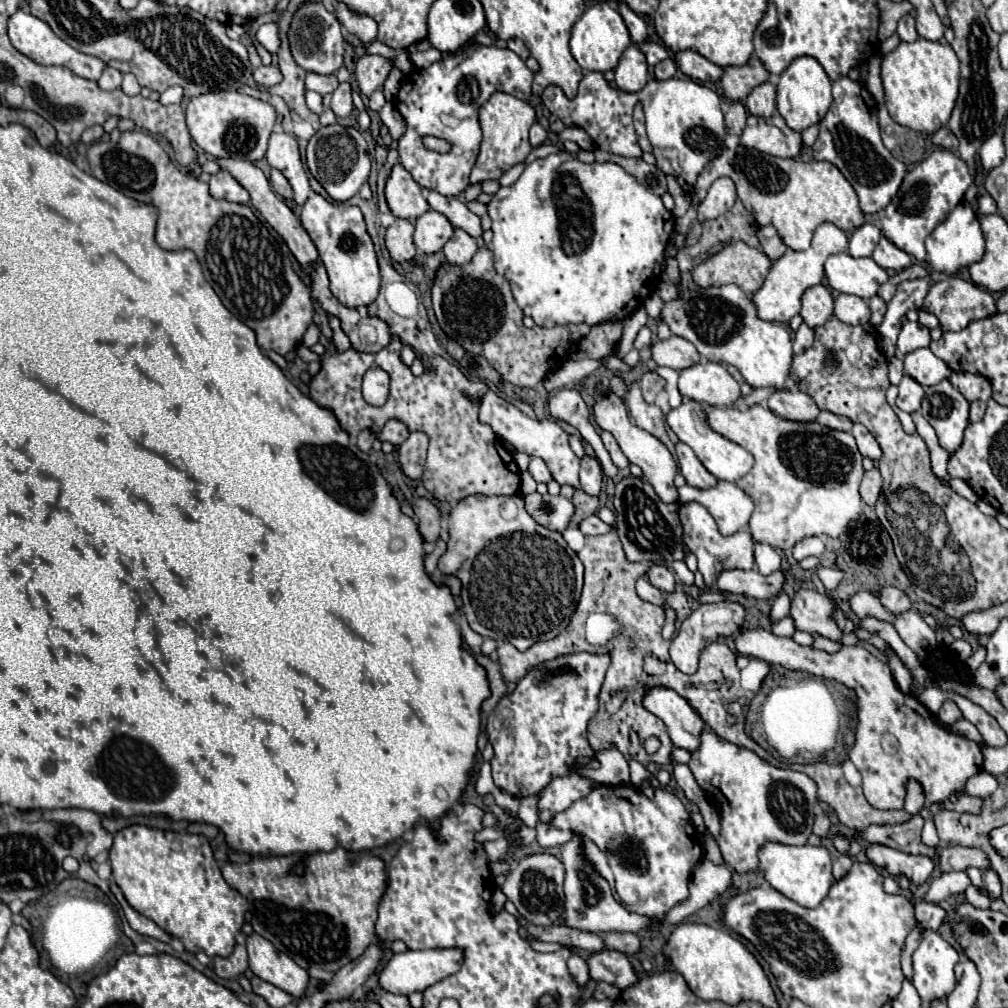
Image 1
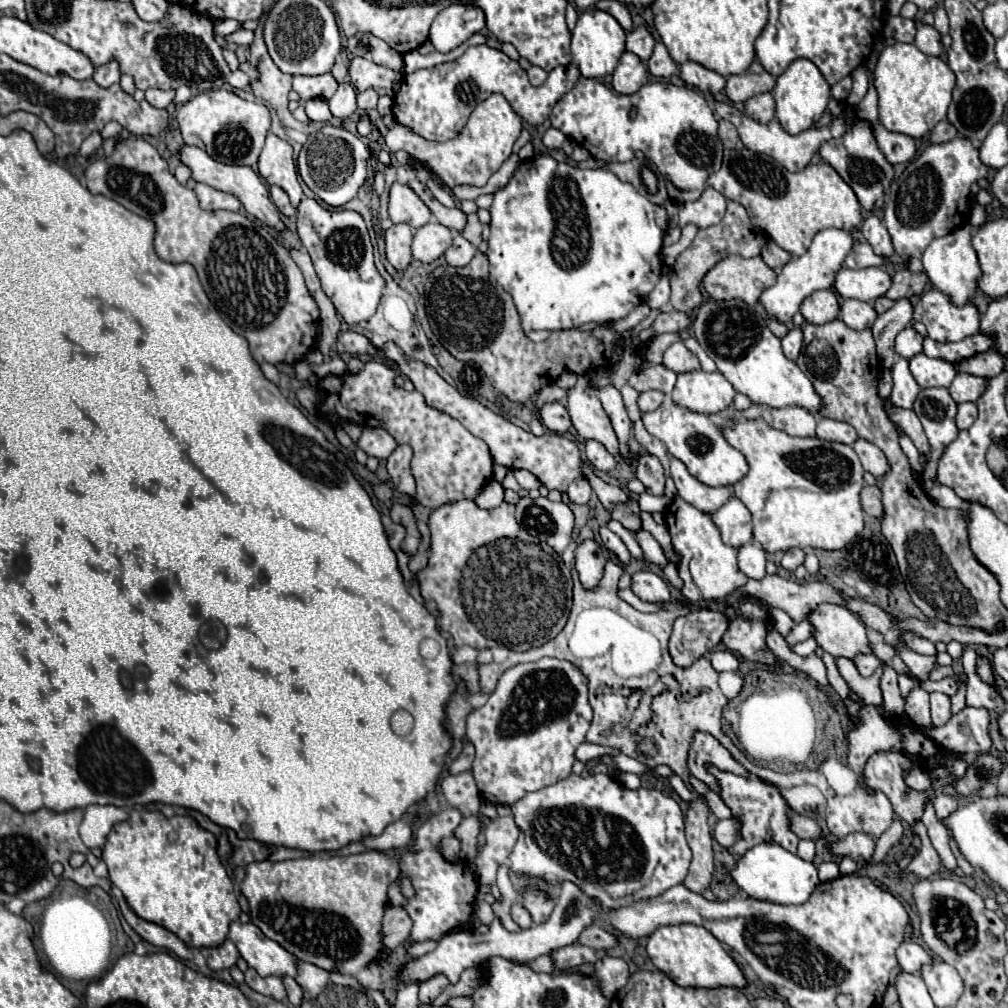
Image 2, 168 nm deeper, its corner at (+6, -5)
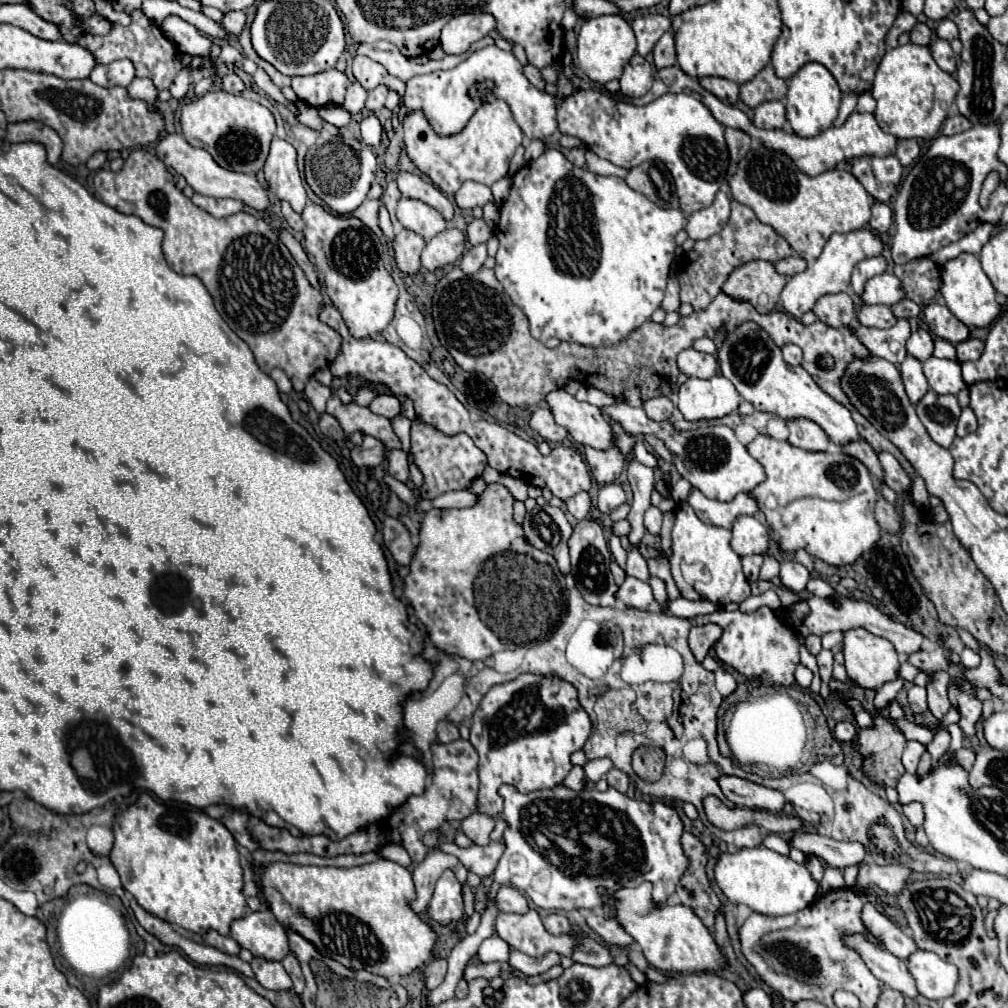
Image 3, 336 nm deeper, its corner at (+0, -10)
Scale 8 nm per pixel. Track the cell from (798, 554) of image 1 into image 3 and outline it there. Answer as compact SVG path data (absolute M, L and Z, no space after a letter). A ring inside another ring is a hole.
M786 561L780 567L780 579L782 579L784 587L792 589L794 593L802 593L802 591L806 591L806 583L810 579L810 573L802 563Z

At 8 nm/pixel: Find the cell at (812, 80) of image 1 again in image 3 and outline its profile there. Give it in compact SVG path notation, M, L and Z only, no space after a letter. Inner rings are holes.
M806 63L790 81L788 81L788 95L786 95L786 119L792 125L794 133L800 137L814 137L824 129L832 127L836 119L838 105L840 105L840 87L832 73L820 63Z

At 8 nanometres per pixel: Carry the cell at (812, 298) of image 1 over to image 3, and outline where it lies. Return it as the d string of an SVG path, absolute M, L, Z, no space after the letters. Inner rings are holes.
M848 293L822 295L814 305L814 315L830 327L846 327L854 319L854 301Z

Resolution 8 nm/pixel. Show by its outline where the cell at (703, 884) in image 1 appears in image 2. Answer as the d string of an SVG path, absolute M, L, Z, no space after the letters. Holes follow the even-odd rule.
M564 882L562 884L562 892L560 892L560 898L558 898L558 904L552 912L552 916L540 924L540 926L532 926L528 930L522 930L522 932L508 932L502 928L502 924L498 922L498 918L494 918L492 926L488 928L486 934L482 932L474 932L474 930L464 930L464 932L450 932L446 934L438 948L408 962L402 972L400 972L400 980L402 982L412 982L412 980L428 980L436 974L444 974L448 976L448 980L452 984L458 982L460 974L466 970L466 968L478 968L480 964L484 964L490 956L500 956L500 958L506 958L506 960L516 960L516 962L526 962L526 960L534 960L542 954L550 954L552 950L556 948L562 948L562 946L568 946L572 942L576 942L576 938L580 936L580 932L592 924L592 920L596 918L596 912L590 910L586 904L592 904L592 900L572 882Z

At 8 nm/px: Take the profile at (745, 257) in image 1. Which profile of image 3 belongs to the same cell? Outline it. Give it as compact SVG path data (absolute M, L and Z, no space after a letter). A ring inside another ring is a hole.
M750 261L736 267L726 283L722 293L736 301L748 301L758 313L770 313L780 297L780 291L786 285L786 277L776 273L774 265L768 261Z

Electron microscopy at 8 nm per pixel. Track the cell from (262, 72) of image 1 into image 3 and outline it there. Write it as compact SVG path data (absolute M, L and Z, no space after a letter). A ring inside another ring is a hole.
M228 73L228 75L222 77L222 89L232 93L232 95L240 95L246 89L246 85L244 85L244 81L236 73Z

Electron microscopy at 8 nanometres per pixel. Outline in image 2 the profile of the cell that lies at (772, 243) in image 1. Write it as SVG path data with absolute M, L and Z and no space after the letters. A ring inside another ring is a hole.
M768 240L766 246L762 248L762 260L770 266L770 268L782 268L784 264L790 262L790 254L786 250L782 250L774 240Z

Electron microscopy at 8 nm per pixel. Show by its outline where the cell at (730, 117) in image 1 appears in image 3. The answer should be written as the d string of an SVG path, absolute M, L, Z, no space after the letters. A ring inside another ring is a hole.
M726 127L726 145L730 149L730 159L740 161L750 149L750 137L740 129Z

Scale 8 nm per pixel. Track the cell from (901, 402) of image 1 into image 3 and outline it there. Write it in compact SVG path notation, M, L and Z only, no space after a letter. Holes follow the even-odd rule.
M908 355L900 365L900 375L902 375L902 381L904 381L904 389L908 393L908 399L916 405L930 389L928 381L922 373L922 363Z

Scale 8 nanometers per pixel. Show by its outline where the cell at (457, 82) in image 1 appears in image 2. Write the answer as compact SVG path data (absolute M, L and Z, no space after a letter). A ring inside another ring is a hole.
M486 44L470 46L454 62L406 74L398 94L394 96L392 112L400 124L412 128L426 140L450 140L464 128L476 104L486 100L490 94L500 92L522 120L526 120L530 126L538 126L550 116L554 102L570 92L578 78L578 68L574 64L566 64L554 68L548 74L548 80L536 88L528 82L526 70L518 62L510 60L502 50L490 48Z

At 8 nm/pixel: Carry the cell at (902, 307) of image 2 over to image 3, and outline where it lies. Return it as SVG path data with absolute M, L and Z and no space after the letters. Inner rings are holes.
M898 319L890 329L868 329L858 325L856 333L868 351L876 357L882 357L894 365L900 365L906 359L906 339L910 337L908 319Z

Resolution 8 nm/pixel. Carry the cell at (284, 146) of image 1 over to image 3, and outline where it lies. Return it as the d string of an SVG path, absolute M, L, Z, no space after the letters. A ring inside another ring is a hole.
M280 137L272 139L270 155L264 163L264 177L276 197L288 201L296 213L302 213L308 195L296 165L296 149L288 141Z

